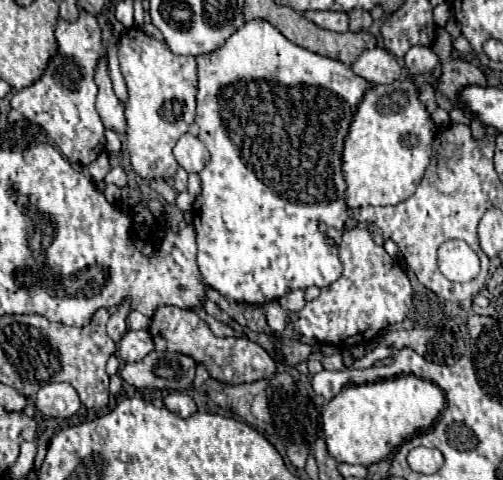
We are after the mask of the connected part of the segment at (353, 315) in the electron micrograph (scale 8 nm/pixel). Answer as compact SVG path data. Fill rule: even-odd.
M345 230L339 254L343 262L341 278L325 286L317 300L305 304L305 308L297 314L295 330L307 338L349 348L369 342L389 324L403 322L412 305L413 289L403 268L397 266L383 246L373 242L367 230Z

